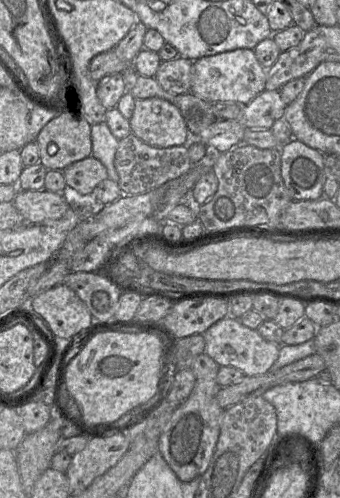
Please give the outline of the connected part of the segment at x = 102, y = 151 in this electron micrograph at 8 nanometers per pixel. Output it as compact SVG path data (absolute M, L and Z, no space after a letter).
M106 122L91 126L92 155L107 169L108 178L119 182L114 159L119 146L119 140L113 136Z

